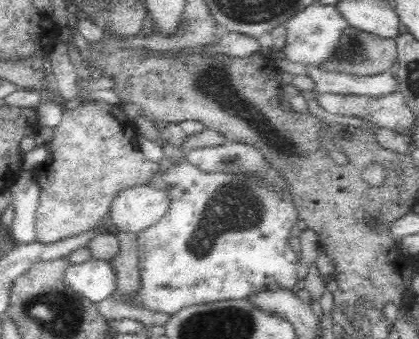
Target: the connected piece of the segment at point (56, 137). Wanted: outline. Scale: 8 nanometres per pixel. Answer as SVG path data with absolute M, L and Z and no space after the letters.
M101 100L85 101L76 108L62 110L60 123L53 127L53 140L45 147L46 158L32 170L40 186L35 212L37 242L57 242L93 230L107 218L111 201L120 190L147 185L149 178L159 171L157 162L144 158L136 136L129 131L117 110Z

